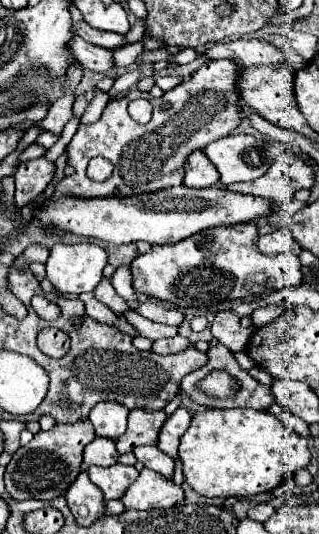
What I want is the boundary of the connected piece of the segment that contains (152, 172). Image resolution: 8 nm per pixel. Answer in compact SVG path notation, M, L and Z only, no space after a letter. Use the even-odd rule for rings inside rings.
M211 60L161 98L153 98L149 92L131 90L123 98L111 100L101 118L93 124L79 124L73 140L67 144L67 164L75 168L75 174L59 182L55 198L119 198L181 186L189 154L205 148L217 138L233 134L241 122L241 116L237 116L237 72L239 66L231 60ZM135 98L145 98L153 104L153 118L145 126L135 126L135 120L127 114L127 104ZM163 104L169 104L169 108L163 110ZM97 156L107 158L115 166L107 182L91 182L85 174L89 160Z

